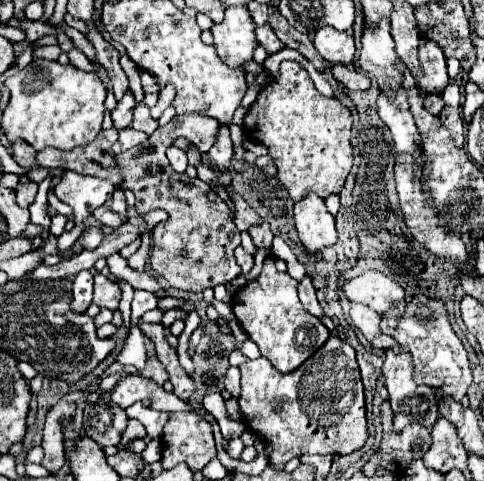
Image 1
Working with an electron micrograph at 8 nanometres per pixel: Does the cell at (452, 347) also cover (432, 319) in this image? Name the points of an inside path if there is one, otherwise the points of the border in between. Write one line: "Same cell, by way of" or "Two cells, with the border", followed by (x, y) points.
Same cell, by way of (453, 346)

